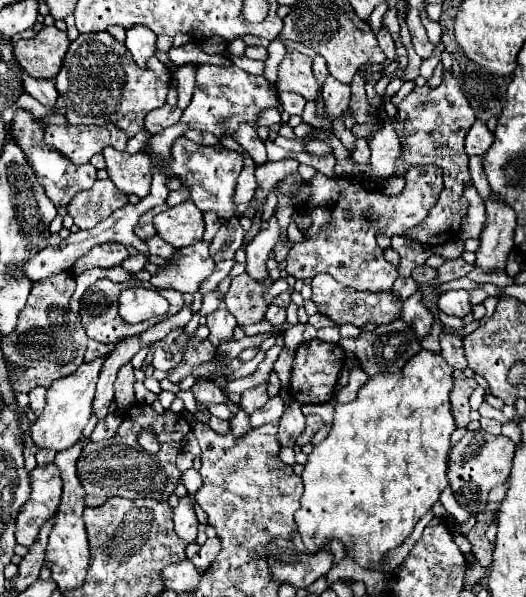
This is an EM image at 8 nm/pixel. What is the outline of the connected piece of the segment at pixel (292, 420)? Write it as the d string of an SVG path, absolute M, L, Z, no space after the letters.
M291 399L289 405L285 407L285 413L279 419L279 443L283 447L293 447L295 439L303 433L305 429L305 415L301 413L301 405Z

